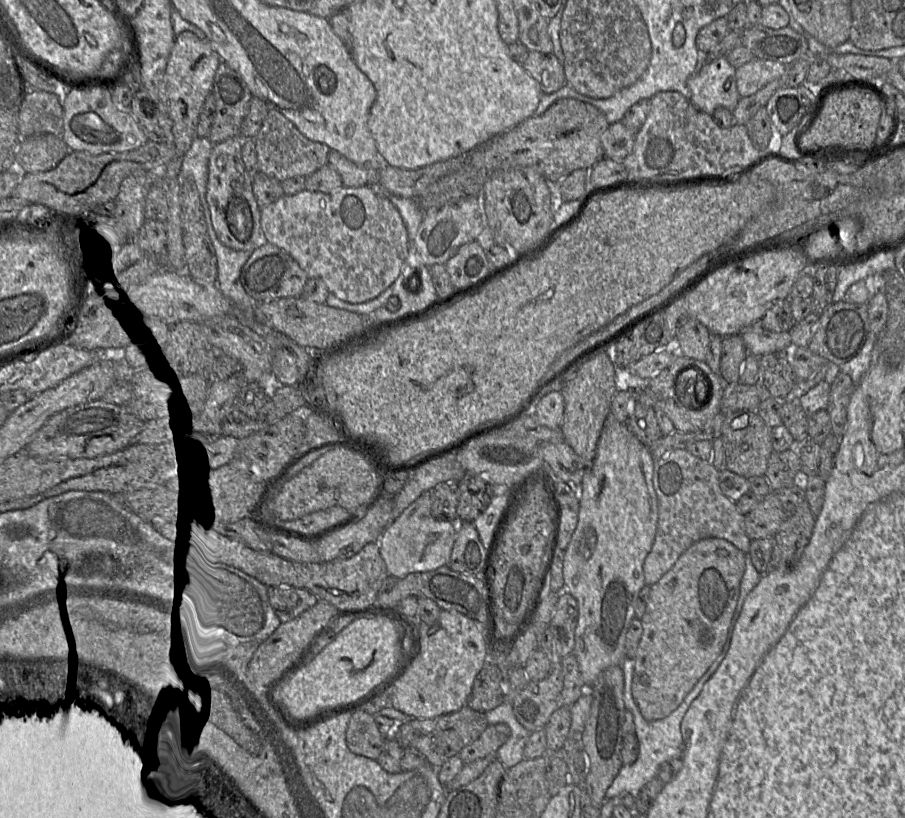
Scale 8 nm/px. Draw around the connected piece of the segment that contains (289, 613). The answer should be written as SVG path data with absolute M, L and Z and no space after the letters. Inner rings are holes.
M292 586L268 587L268 599L281 622L292 620L319 601L309 590Z

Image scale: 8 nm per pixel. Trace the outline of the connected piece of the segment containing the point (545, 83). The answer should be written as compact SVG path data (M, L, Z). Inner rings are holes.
M530 51L521 64L537 81L543 94L551 94L566 85L564 67L553 54Z

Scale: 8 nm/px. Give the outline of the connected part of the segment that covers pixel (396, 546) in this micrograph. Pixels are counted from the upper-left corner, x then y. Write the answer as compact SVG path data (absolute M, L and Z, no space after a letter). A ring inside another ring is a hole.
M424 492L379 537L379 552L388 575L404 577L447 565L456 539L457 524L436 520L431 514L431 495Z

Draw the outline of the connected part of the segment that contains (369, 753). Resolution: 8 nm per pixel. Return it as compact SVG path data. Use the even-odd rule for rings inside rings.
M363 710L352 713L346 730L346 742L351 752L377 760L383 750L383 746L387 739L386 737L389 736L384 736L380 732L373 715L364 712Z

